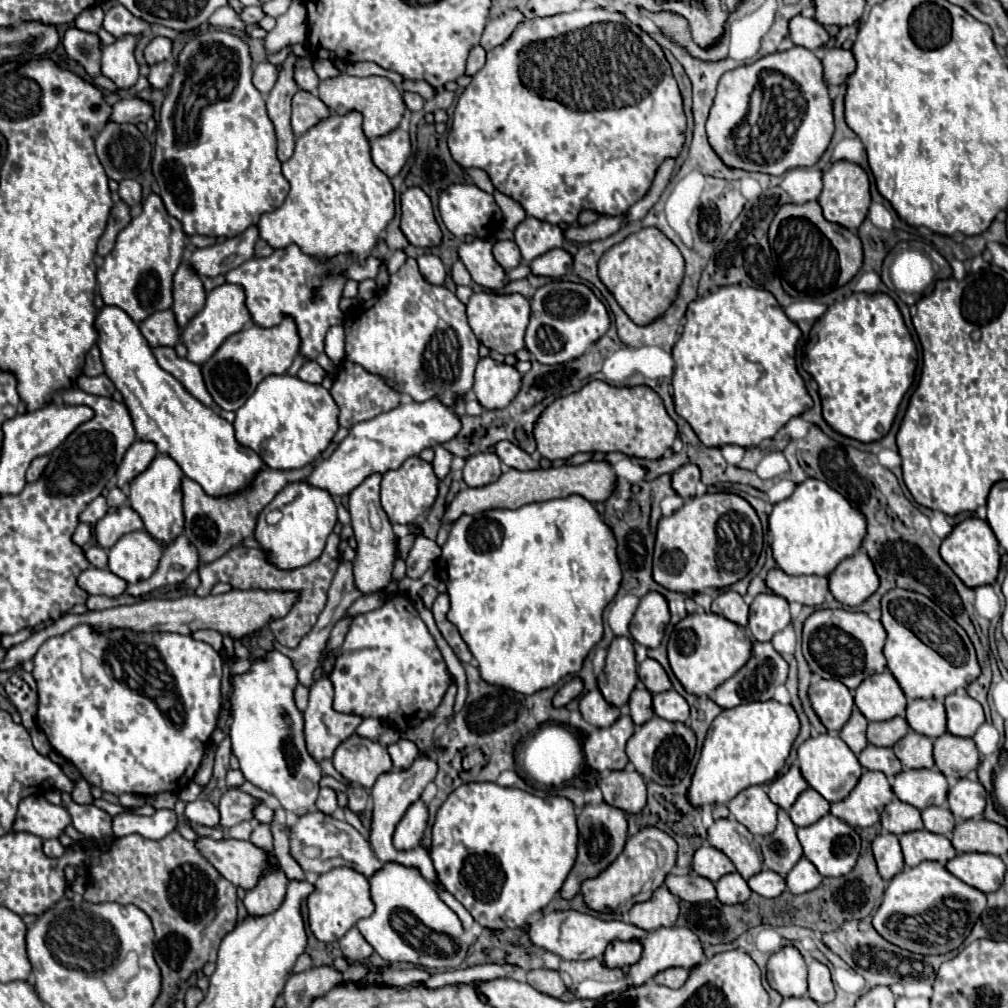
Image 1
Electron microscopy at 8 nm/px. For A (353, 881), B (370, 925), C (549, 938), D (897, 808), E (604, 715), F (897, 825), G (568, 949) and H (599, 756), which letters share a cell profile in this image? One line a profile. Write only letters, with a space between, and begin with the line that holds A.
A
B
C G
D F
E
H

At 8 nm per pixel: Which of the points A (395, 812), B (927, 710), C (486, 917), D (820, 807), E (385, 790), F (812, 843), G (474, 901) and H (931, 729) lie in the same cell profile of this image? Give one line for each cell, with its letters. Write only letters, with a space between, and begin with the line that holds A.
A E
B H
C G
D
F

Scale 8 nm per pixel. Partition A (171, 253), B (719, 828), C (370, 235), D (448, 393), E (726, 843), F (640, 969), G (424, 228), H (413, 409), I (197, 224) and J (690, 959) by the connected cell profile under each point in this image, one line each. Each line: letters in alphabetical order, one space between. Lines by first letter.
A
B E
C
D
F J
G
H
I

